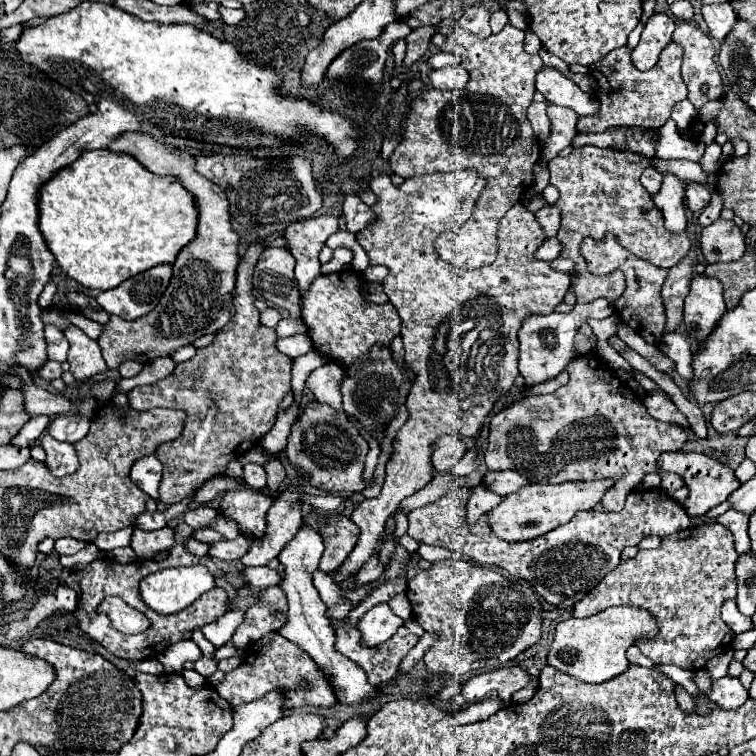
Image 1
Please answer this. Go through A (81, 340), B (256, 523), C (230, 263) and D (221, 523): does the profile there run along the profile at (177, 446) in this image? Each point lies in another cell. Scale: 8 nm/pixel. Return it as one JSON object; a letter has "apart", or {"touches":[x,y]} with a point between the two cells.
{"A":"apart","B":{"touches":[229,464]},"C":{"touches":[231,300]},"D":"apart"}

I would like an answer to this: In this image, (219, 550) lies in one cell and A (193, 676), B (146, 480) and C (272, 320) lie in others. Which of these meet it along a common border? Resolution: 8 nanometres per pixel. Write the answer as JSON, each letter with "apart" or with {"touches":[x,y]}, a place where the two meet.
{"A":"apart","B":"apart","C":"apart"}

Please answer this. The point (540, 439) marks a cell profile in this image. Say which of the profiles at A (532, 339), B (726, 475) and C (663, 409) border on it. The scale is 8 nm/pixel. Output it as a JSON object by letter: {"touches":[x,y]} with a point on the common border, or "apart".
{"A":{"touches":[571,361]},"B":{"touches":[662,454]},"C":{"touches":[660,420]}}

